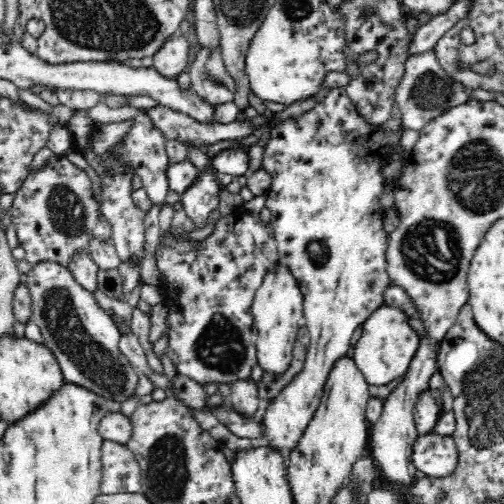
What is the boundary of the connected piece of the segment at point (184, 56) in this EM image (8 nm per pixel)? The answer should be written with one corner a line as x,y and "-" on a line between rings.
184,32
168,36
162,48
153,54
154,67
167,78
177,80
188,65
188,36

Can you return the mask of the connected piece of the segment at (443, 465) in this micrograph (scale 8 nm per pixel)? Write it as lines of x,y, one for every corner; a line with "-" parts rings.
430,431
416,439
412,462
427,478
443,478
454,474
458,466
458,456
460,453
453,435

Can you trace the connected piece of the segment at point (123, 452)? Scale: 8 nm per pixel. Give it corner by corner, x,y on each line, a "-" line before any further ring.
103,439
101,446
101,495
141,493
141,470
137,458
127,445

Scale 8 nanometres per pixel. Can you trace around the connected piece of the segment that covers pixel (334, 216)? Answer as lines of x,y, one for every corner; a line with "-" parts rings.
336,87
308,112
298,118
282,118
271,129
261,160
263,169
272,177
265,194
265,206
271,210
269,223
274,231
280,261
290,267
304,293
303,315
310,333
310,346
303,369
271,398
265,410
262,423
266,441
263,442
279,450
291,450
314,416
332,368
340,358
347,356
350,337
368,317
384,306
386,290
395,286
386,262
390,233
384,230
386,210
380,200
386,182
382,168
388,162
386,158
398,150
406,127
401,124
398,130
389,130
384,123
370,123
344,87

